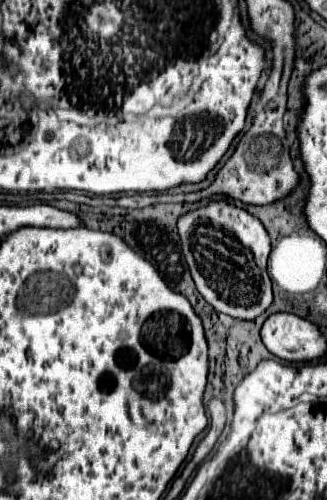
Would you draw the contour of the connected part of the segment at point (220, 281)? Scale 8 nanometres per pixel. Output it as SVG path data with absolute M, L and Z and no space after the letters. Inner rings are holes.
M225 198L211 200L207 206L185 212L177 220L181 252L201 296L223 314L243 320L255 320L271 302L271 280L267 276L267 256L271 252L269 234L261 220L245 208Z

